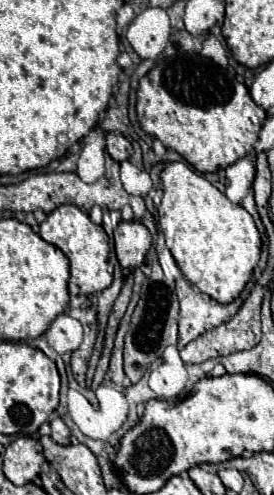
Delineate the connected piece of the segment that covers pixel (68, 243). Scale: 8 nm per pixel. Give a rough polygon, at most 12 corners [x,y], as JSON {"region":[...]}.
{"region":[[59,205],[39,235],[71,263],[69,293],[113,281],[109,237],[87,211]]}

